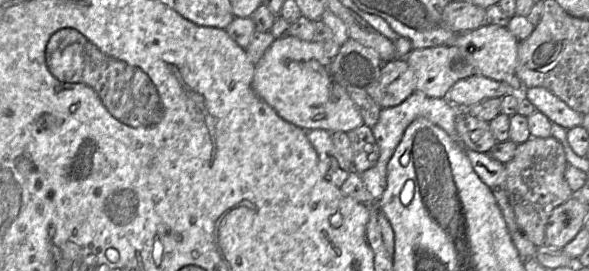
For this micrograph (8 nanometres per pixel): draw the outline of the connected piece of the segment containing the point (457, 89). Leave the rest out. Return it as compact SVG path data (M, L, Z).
M475 74L457 81L447 92L446 99L458 109L468 109L486 99L502 98L510 92L506 83Z

